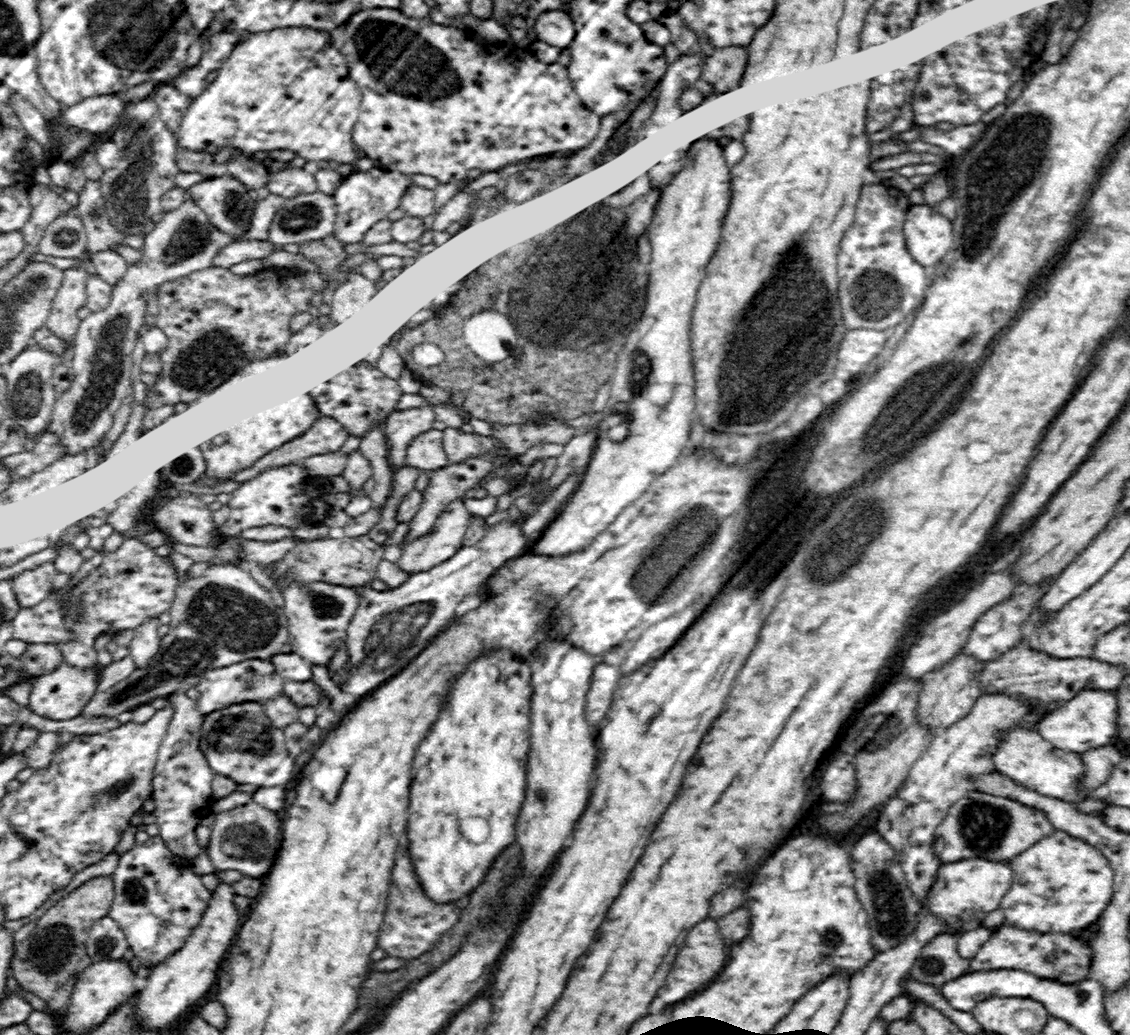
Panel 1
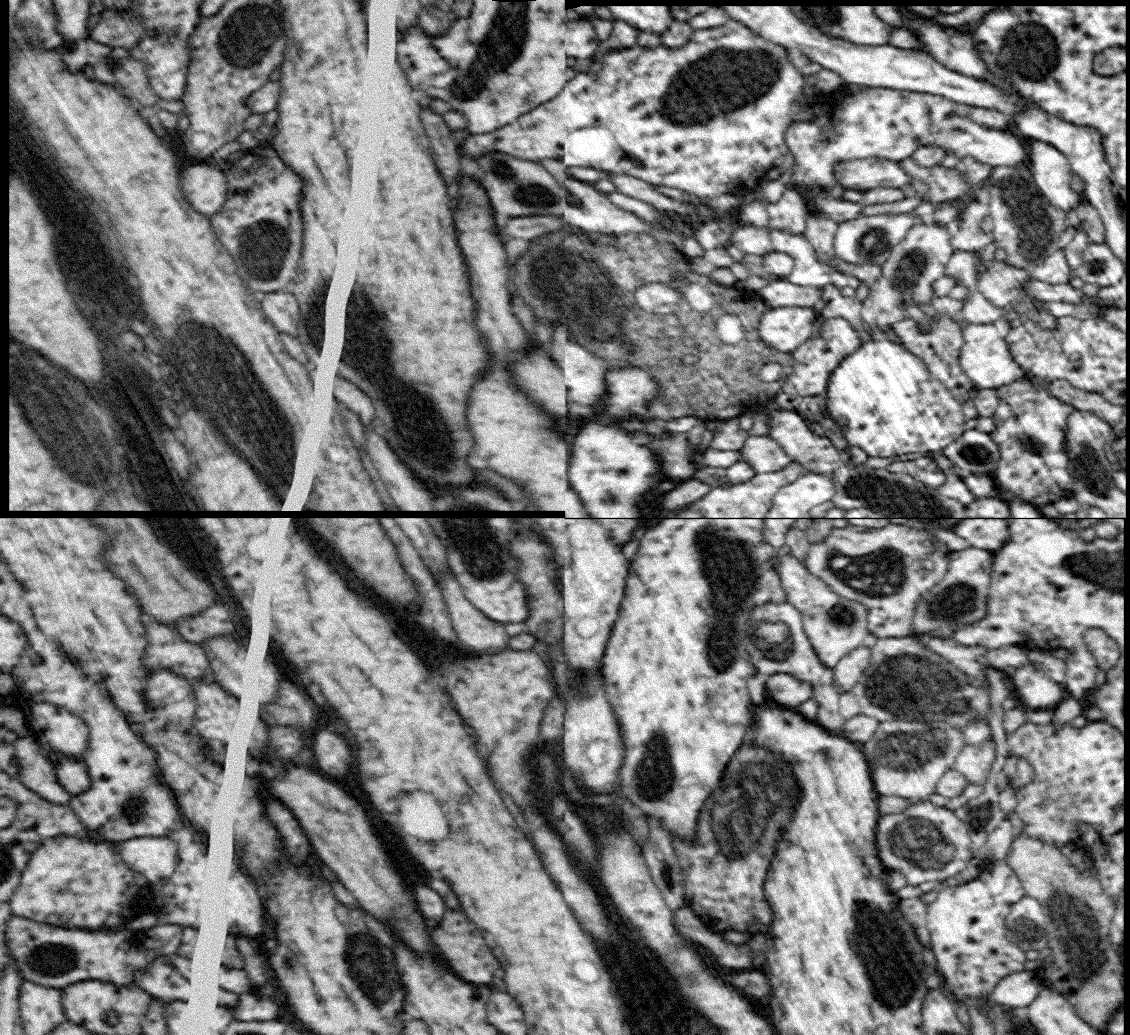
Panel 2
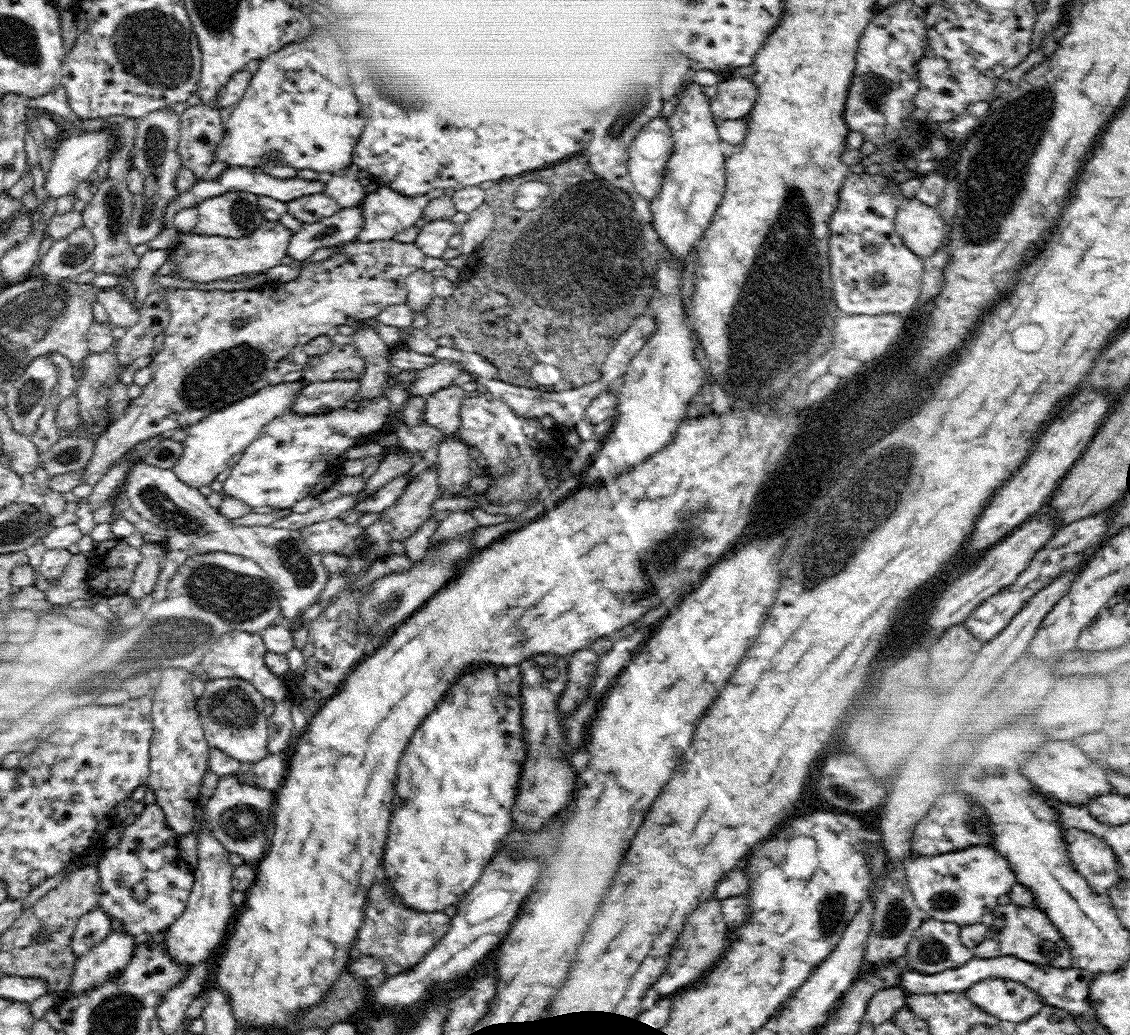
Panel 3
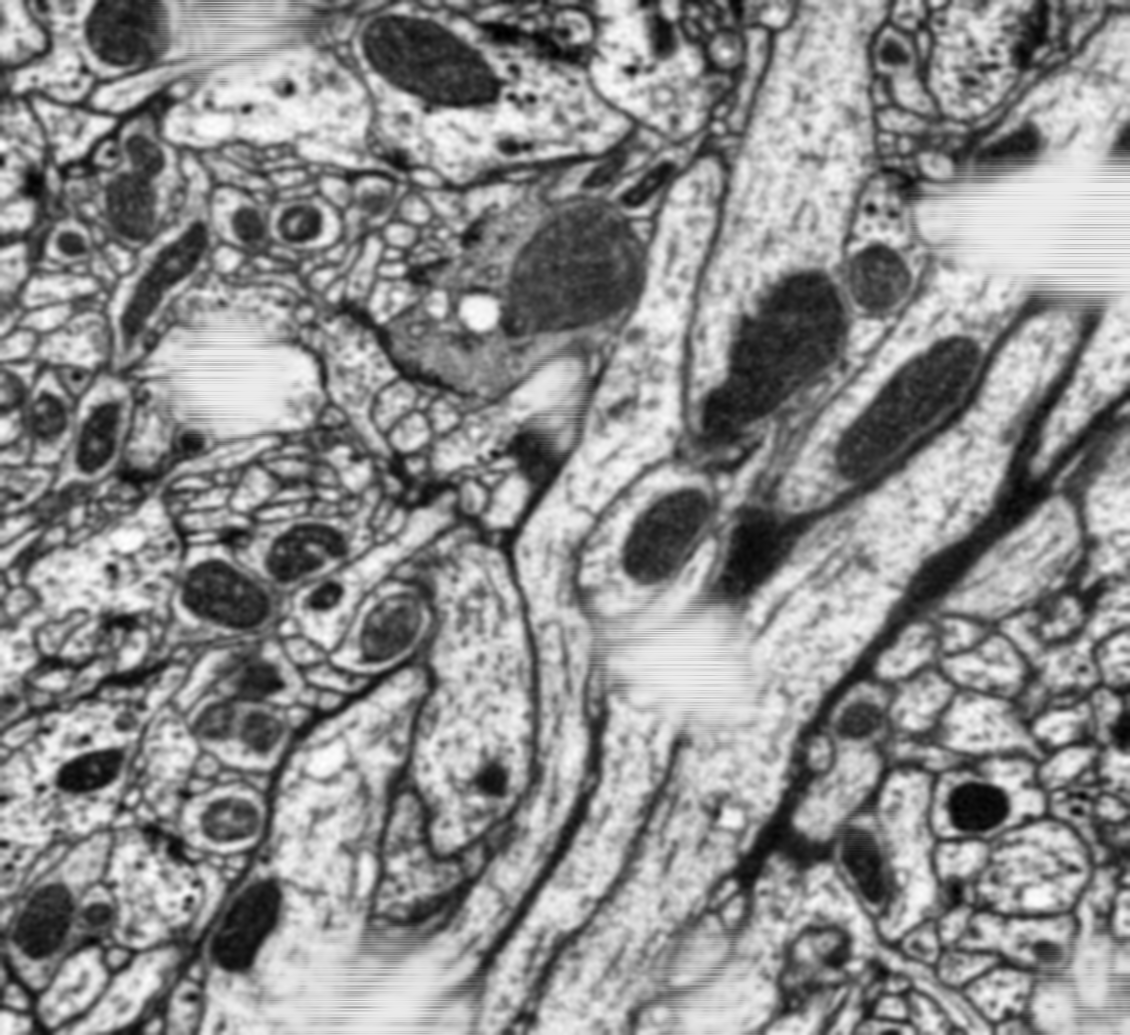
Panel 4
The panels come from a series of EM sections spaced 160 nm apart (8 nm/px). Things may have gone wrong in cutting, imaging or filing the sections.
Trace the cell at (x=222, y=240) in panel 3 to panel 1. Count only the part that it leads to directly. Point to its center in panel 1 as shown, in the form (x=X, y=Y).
(x=182, y=243)

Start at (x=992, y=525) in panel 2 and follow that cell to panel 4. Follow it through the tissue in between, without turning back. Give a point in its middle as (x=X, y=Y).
(x=224, y=519)

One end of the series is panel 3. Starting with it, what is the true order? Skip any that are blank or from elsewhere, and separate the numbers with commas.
3, 1, 4, 2

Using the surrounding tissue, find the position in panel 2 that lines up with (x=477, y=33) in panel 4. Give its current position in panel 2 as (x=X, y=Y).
(x=671, y=55)

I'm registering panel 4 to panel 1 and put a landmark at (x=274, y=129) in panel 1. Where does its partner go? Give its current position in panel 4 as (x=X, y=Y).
(x=282, y=127)

